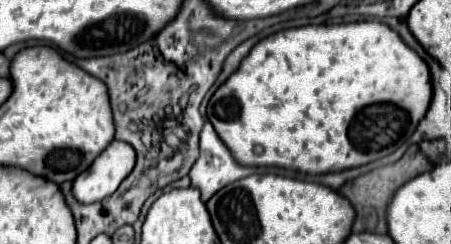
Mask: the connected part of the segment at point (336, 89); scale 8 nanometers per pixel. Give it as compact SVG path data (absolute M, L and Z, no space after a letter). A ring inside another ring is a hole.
M372 20L372 22L350 22L350 24L330 24L330 26L300 26L300 28L288 28L280 30L264 40L260 40L250 54L242 60L240 68L212 94L208 102L208 120L216 128L222 142L230 148L234 158L242 162L244 166L280 166L280 168L292 168L306 174L326 174L326 172L338 172L354 166L362 166L368 162L374 162L378 158L384 158L392 154L400 144L404 144L412 132L416 130L418 122L424 118L432 98L432 80L430 70L426 62L404 44L404 40L394 32L390 26Z

